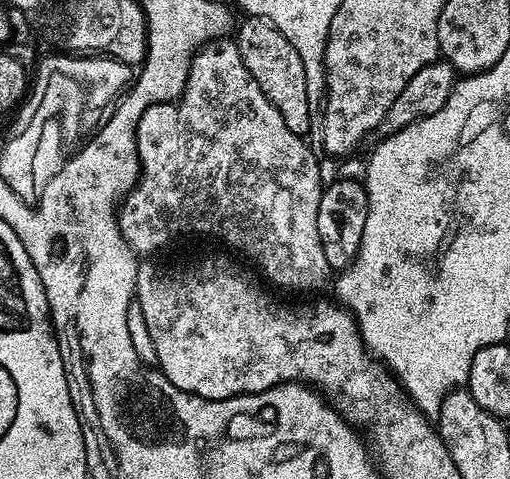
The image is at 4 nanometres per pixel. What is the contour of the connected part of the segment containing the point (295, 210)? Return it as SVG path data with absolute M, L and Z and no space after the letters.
M231 37L213 38L201 46L192 56L188 69L188 83L178 101L154 102L142 112L136 125L136 151L140 157L140 176L136 185L131 187L122 198L118 207L120 235L133 251L140 256L152 256L155 250L163 248L167 242L175 240L179 234L201 234L204 238L217 238L224 246L245 254L270 281L284 290L320 290L328 282L330 271L326 264L326 255L322 253L322 244L318 240L318 200L322 189L320 182L320 162L316 154L304 143L301 135L290 132L274 104L258 86L258 80L250 76L250 68L242 60L242 52Z

